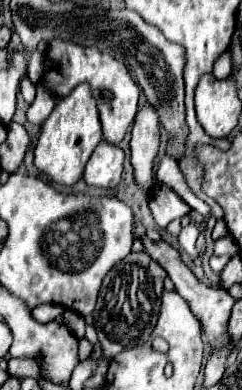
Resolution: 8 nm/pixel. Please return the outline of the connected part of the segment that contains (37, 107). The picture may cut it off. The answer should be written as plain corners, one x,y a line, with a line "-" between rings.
36,84
36,98
34,98
34,102
30,104
30,108
28,108
28,112
26,112
28,122
40,126
40,124
50,116
54,104
56,104
56,102
54,102
54,98
50,96
50,92
46,92
46,88
44,88
42,84

